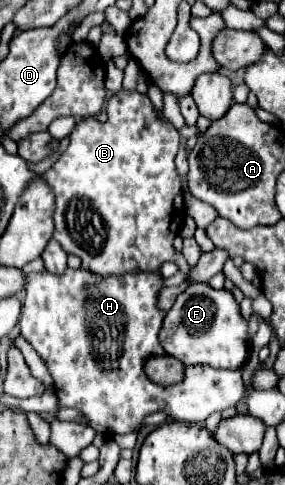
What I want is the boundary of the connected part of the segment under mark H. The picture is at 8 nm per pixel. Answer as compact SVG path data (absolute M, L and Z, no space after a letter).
M65 269L65 273L61 275L53 275L49 271L41 271L41 273L27 273L25 275L25 303L23 303L23 309L21 309L21 335L31 343L31 347L39 353L39 357L45 361L51 377L53 377L53 383L55 383L55 391L57 391L57 397L59 397L59 403L61 403L61 409L63 407L73 407L73 409L79 409L87 419L89 419L89 425L97 431L97 433L103 433L107 437L113 437L115 433L131 433L131 431L139 431L143 419L155 411L163 411L167 413L171 419L175 421L183 421L183 423L203 423L211 413L217 413L217 411L223 411L227 407L237 407L237 403L241 399L245 399L247 395L247 387L243 383L242 370L222 370L222 369L209 369L209 367L185 367L185 381L183 383L177 383L173 387L159 387L159 385L153 385L153 381L149 381L149 377L145 375L145 361L149 359L149 327L151 325L163 325L163 319L165 319L165 311L161 311L157 307L157 295L163 287L163 277L159 273L125 273L123 277L101 277L89 269Z

